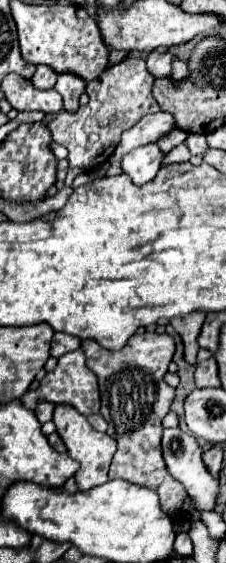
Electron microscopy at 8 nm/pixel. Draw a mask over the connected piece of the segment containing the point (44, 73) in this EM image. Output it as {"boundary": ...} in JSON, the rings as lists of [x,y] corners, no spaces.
{"boundary":[[[38,65],[36,71],[34,71],[34,77],[32,77],[32,83],[34,83],[38,89],[50,89],[50,87],[54,87],[54,83],[56,83],[56,71],[54,71],[52,67]]]}

